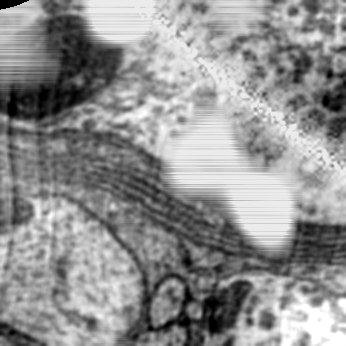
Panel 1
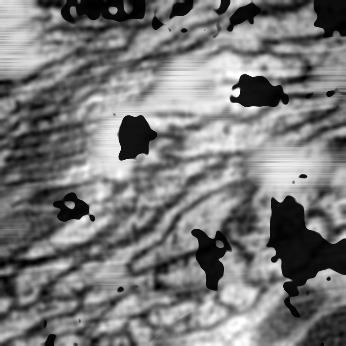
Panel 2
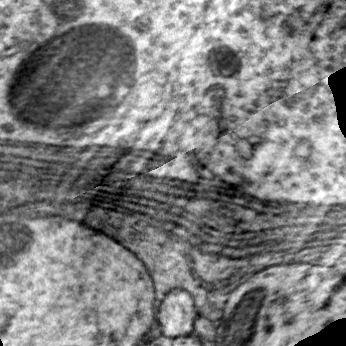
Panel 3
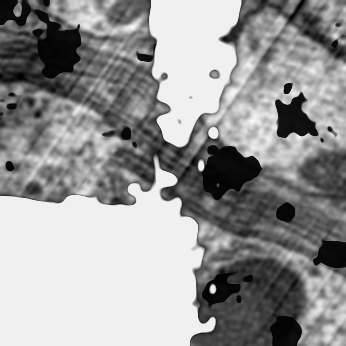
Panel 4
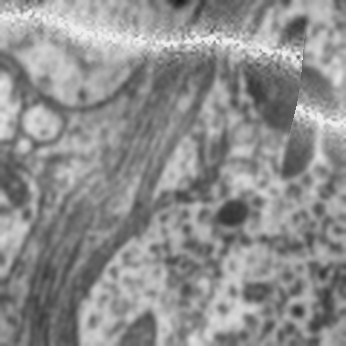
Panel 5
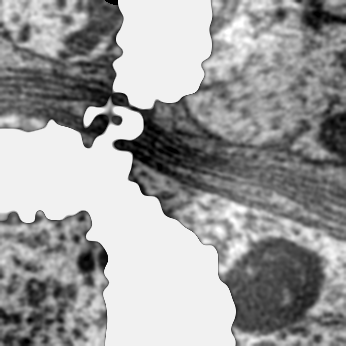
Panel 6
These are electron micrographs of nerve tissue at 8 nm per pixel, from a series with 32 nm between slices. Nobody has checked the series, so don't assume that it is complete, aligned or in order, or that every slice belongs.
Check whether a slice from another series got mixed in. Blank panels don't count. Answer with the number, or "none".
2

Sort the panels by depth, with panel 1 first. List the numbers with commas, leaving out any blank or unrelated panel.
1, 3, 4, 5, 6

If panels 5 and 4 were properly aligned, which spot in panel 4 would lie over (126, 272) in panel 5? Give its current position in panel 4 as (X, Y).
(61, 120)

